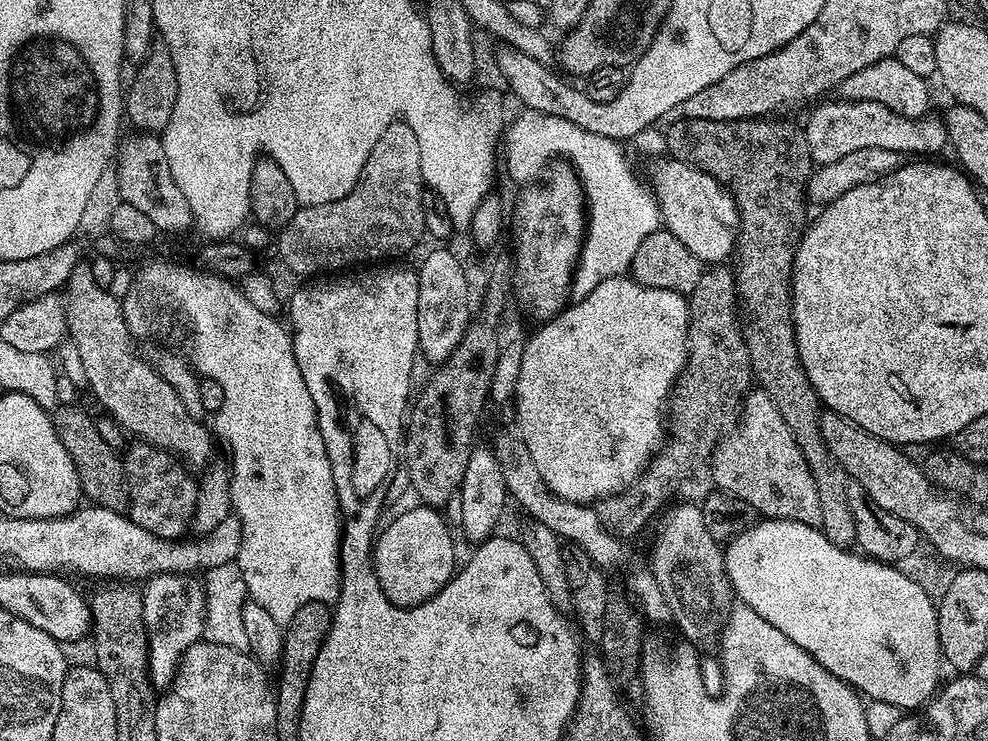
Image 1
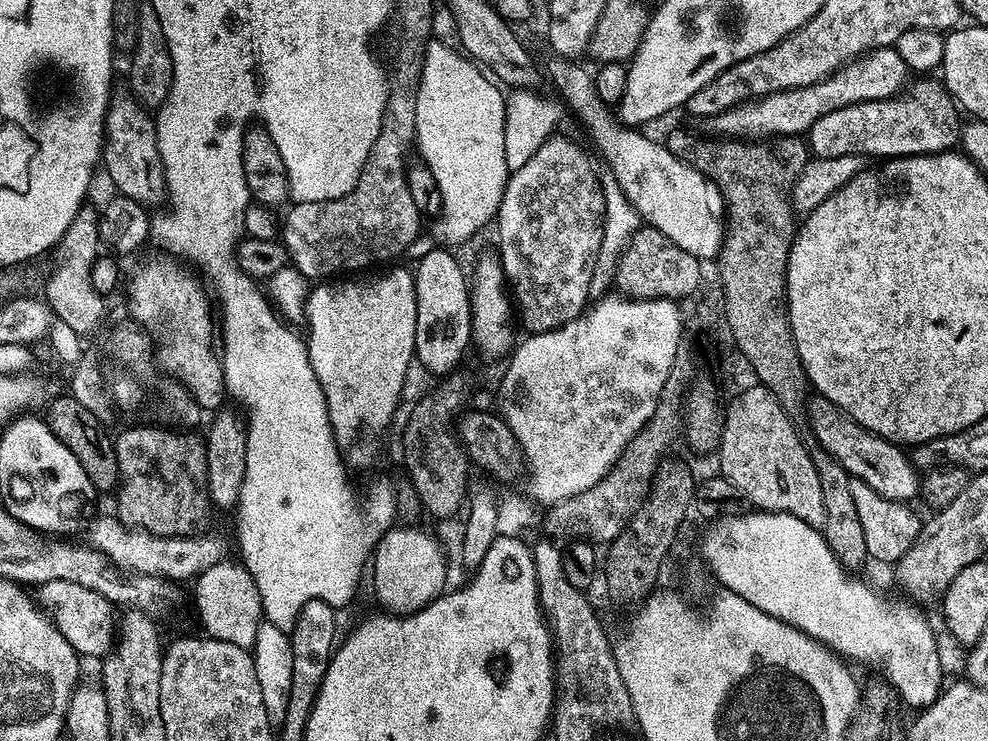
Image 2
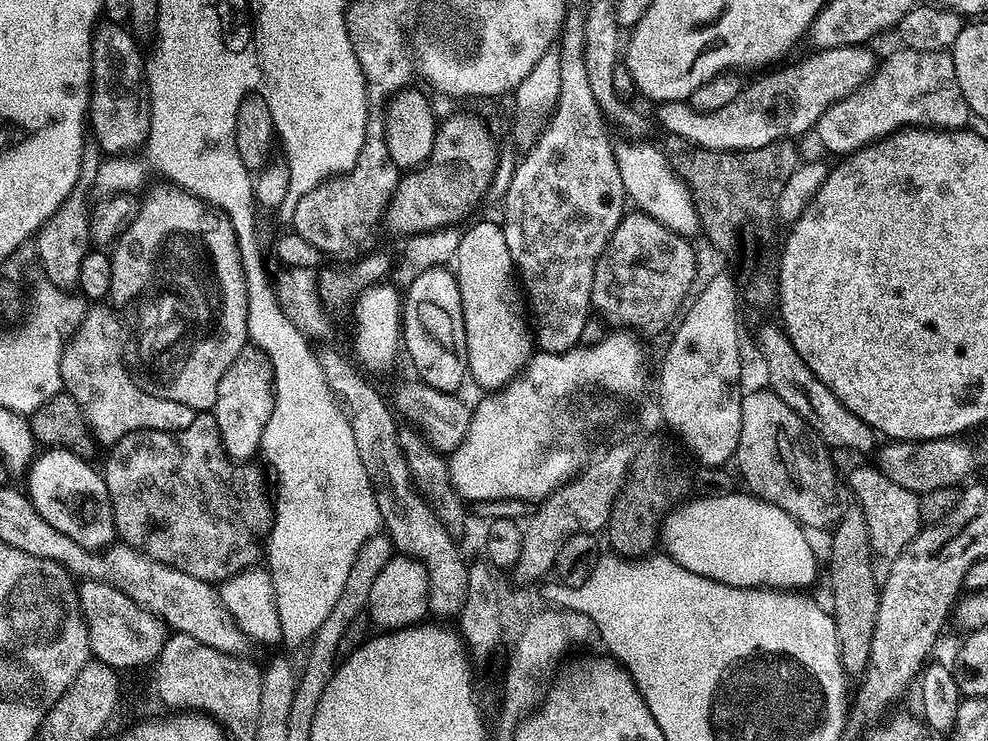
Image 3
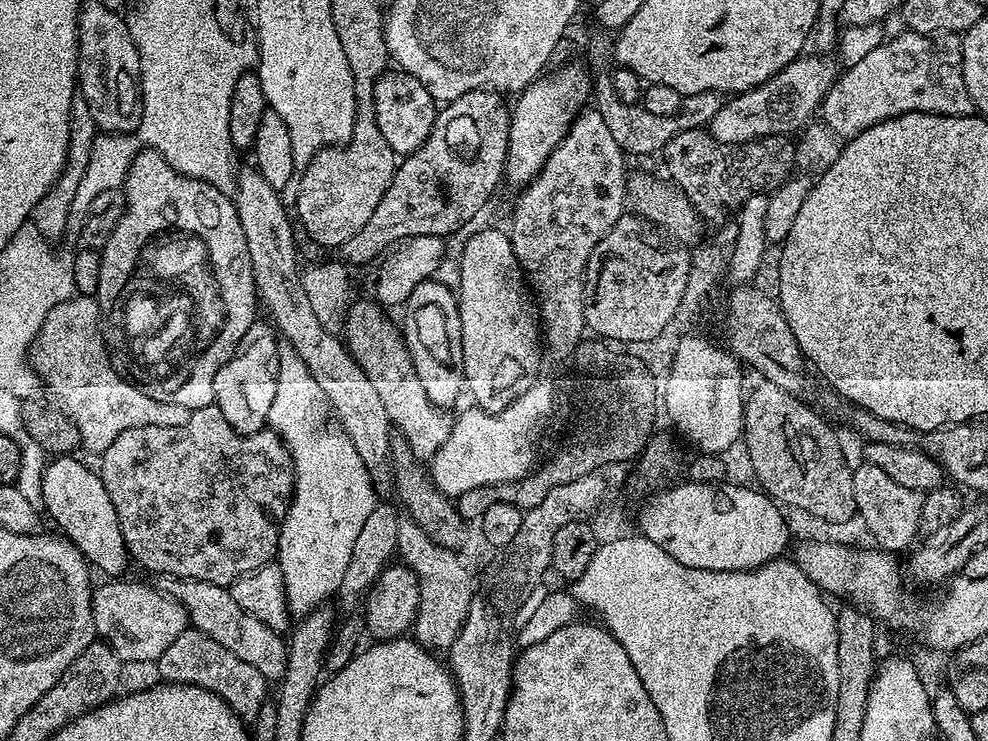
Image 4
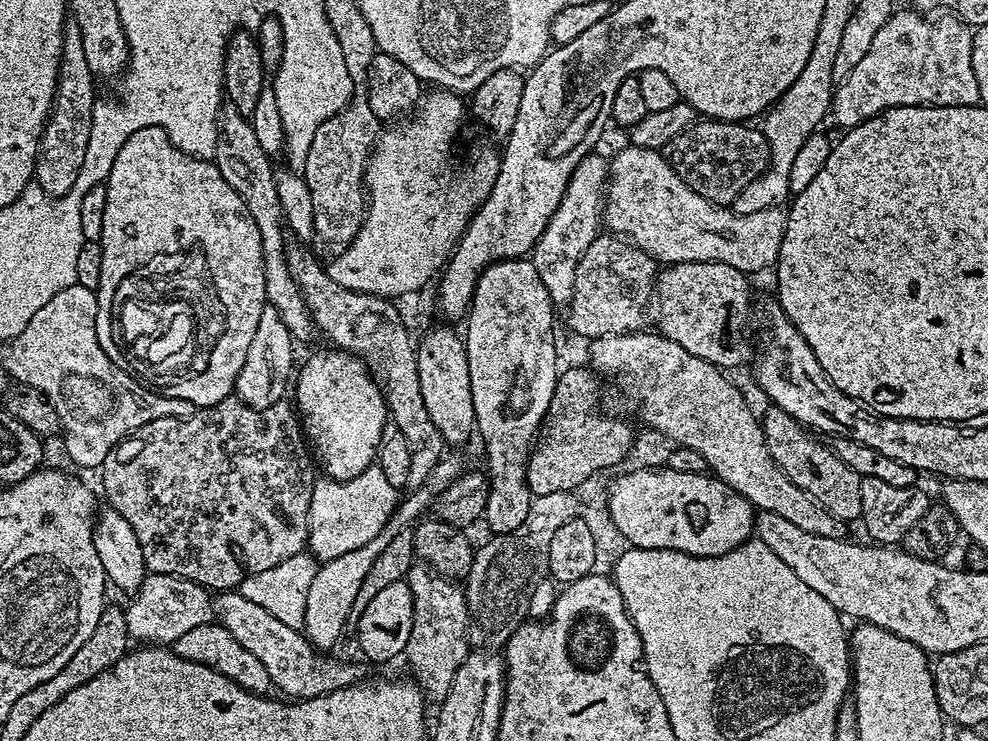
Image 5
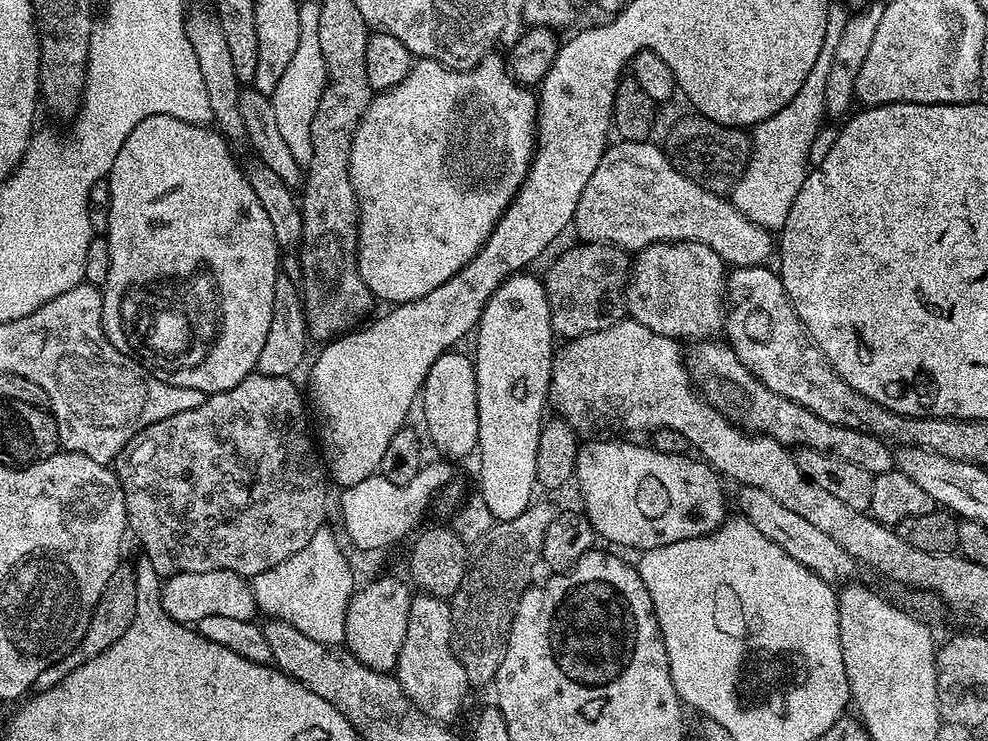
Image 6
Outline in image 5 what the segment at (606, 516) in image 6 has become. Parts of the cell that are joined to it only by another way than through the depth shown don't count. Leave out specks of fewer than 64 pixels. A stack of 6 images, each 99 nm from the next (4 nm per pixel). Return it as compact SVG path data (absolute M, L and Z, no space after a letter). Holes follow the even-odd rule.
M670 467L638 468L624 472L608 489L609 514L614 525L622 530L629 545L646 550L678 550L691 556L717 556L734 550L754 532L752 503L726 482L702 472L683 472Z

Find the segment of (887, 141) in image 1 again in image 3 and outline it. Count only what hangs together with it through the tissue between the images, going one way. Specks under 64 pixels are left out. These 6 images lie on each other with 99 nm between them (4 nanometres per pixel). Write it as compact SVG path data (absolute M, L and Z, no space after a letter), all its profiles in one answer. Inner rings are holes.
M901 47L899 51L890 53L885 60L883 57L875 75L861 88L854 90L854 94L834 102L834 106L830 106L816 124L814 136L817 136L821 146L826 151L833 152L836 158L843 158L909 126L923 130L960 130L967 125L964 123L970 120L968 103L966 98L962 98L962 90L954 74L954 62L947 51L919 52L906 47Z

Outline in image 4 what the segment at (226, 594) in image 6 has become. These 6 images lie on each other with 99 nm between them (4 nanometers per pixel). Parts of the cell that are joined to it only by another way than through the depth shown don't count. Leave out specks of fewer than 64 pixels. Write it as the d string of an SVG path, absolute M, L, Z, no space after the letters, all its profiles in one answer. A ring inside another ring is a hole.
M104 583L108 584L99 585L92 593L92 626L95 635L110 645L122 662L151 665L189 627L184 605L167 591L159 592L148 584Z

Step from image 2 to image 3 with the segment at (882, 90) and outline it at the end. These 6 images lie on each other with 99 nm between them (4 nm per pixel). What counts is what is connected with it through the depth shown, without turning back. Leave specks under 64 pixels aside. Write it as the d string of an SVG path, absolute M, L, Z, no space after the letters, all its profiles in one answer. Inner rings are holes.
M851 44L841 48L822 48L815 51L812 54L814 56L809 60L804 60L801 64L794 65L793 68L772 72L769 76L764 76L750 85L749 88L747 85L738 94L738 98L734 98L734 102L726 102L722 110L699 112L692 108L691 103L671 100L657 107L656 120L665 128L663 131L667 135L686 138L686 142L691 144L723 152L741 152L758 146L766 146L775 140L797 138L796 136L802 135L803 132L811 133L822 118L822 114L826 114L826 110L834 106L834 102L854 94L854 90L861 88L875 75L878 69L878 56L876 58L870 49L871 47L863 44Z

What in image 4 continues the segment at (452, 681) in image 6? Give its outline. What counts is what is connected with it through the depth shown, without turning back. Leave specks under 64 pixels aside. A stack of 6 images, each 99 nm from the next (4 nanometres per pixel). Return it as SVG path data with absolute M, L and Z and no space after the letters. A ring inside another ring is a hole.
M409 518L400 520L396 552L404 567L409 568L418 578L420 601L414 621L416 643L429 650L451 649L466 622L466 614L474 598L472 576L467 566L455 556L457 553L453 549L434 542L422 526Z

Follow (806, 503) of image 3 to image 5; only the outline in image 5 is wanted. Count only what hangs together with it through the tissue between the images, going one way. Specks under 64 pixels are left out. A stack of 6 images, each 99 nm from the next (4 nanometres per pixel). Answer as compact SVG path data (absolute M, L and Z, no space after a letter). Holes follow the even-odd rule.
M775 406L769 409L769 412L762 416L766 446L774 462L778 462L778 466L786 474L786 478L790 478L794 486L802 486L806 494L810 494L817 504L822 505L839 520L859 521L862 510L862 477L850 470L850 466L846 466L846 462L842 462L842 458L838 458L838 454L832 451L827 443L819 444L815 440L817 437L804 425L793 420L790 414Z

